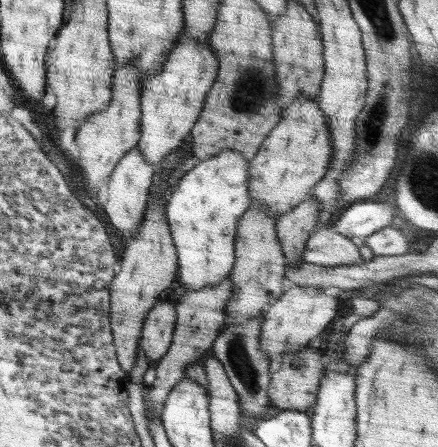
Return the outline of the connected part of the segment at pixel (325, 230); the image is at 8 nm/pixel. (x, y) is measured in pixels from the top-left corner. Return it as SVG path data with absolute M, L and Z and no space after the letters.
M318 225L309 235L309 239L305 243L305 251L301 253L303 263L311 263L325 266L333 265L353 265L364 262L359 247L355 246L350 238L343 234L336 233L327 225Z

